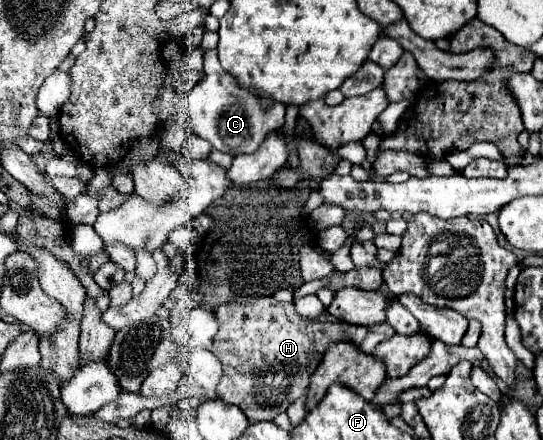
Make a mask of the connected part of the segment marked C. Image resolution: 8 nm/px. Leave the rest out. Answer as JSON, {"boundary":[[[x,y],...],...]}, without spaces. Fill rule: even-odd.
{"boundary":[[[216,50],[204,52],[204,72],[206,72],[206,78],[196,88],[192,88],[186,98],[188,132],[208,140],[216,150],[228,152],[232,156],[256,152],[260,144],[266,140],[268,132],[284,124],[286,110],[278,102],[274,102],[270,110],[262,110],[260,98],[240,88],[236,80],[228,72],[224,72]]]}

